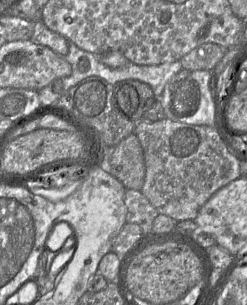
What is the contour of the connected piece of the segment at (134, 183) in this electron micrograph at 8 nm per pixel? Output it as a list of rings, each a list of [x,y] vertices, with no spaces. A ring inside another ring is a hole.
[[[132,133],[111,149],[110,173],[126,189],[141,191],[145,172],[143,149],[136,134]]]

